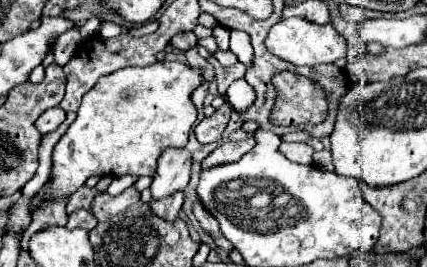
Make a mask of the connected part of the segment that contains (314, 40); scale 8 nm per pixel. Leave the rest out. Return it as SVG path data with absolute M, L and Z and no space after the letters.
M287 18L279 20L277 24L271 26L267 40L265 40L267 52L273 56L287 60L295 66L317 66L317 64L331 64L339 58L345 58L347 44L345 38L331 26L331 24L311 24L307 20L297 20L297 18Z

